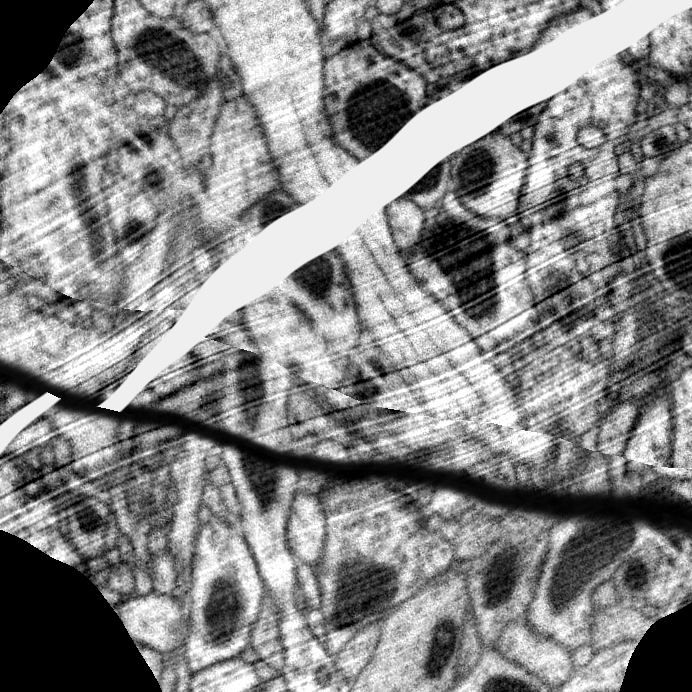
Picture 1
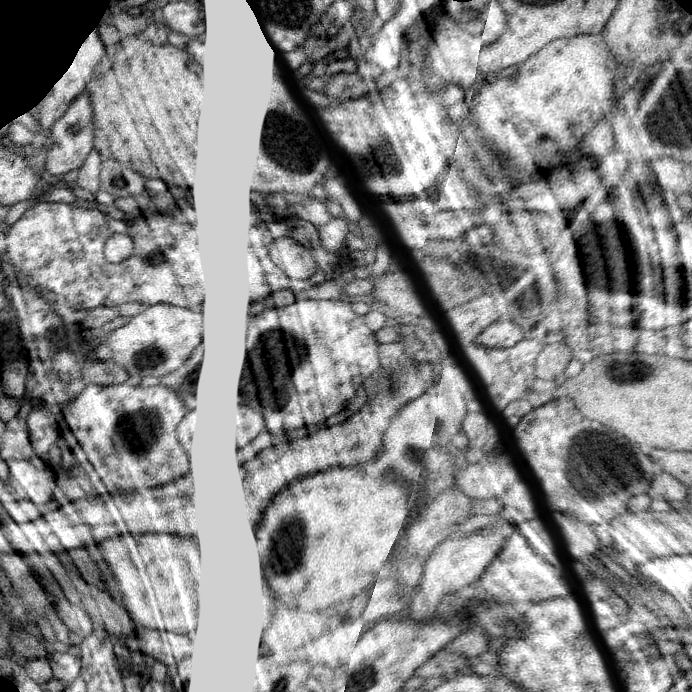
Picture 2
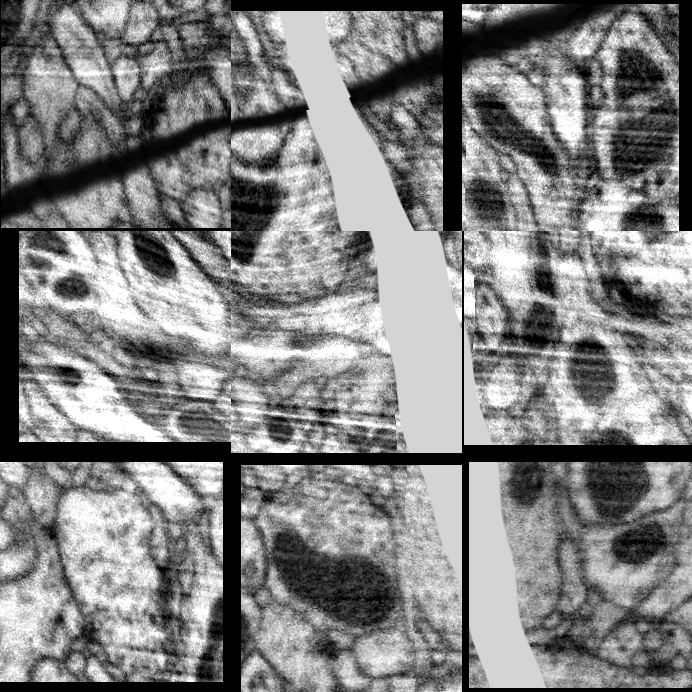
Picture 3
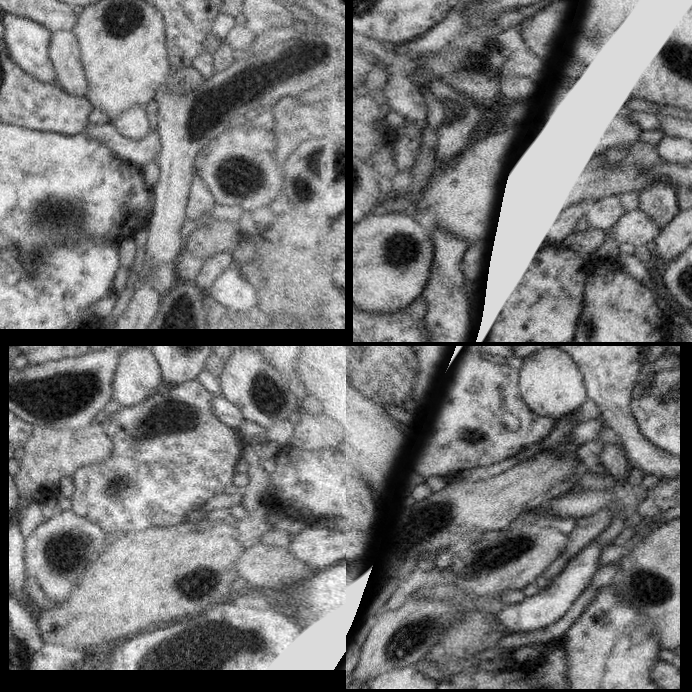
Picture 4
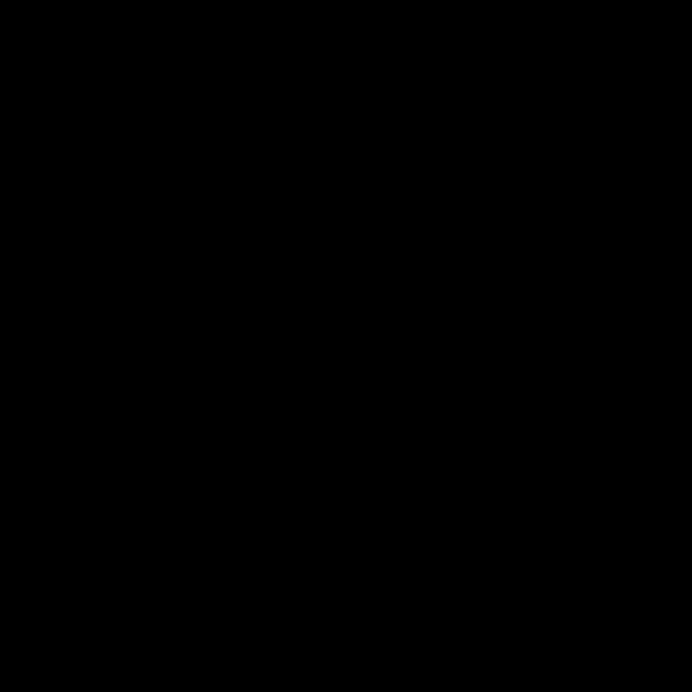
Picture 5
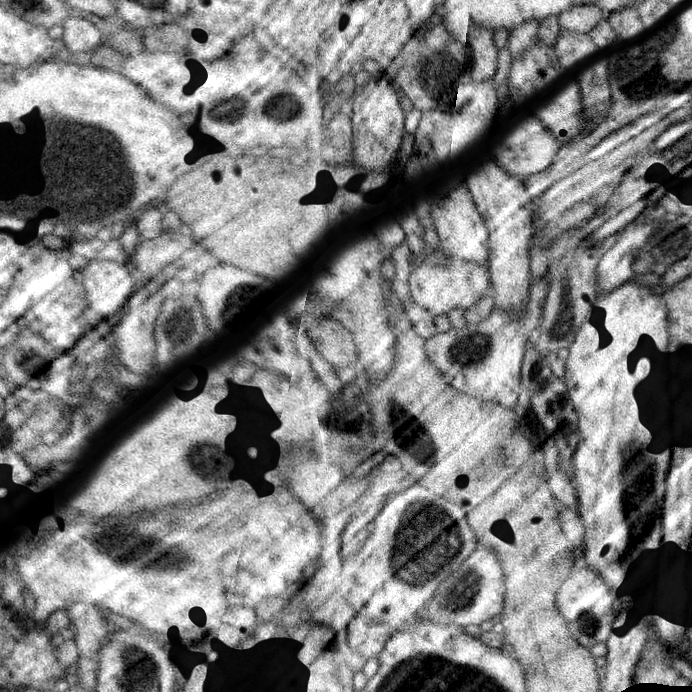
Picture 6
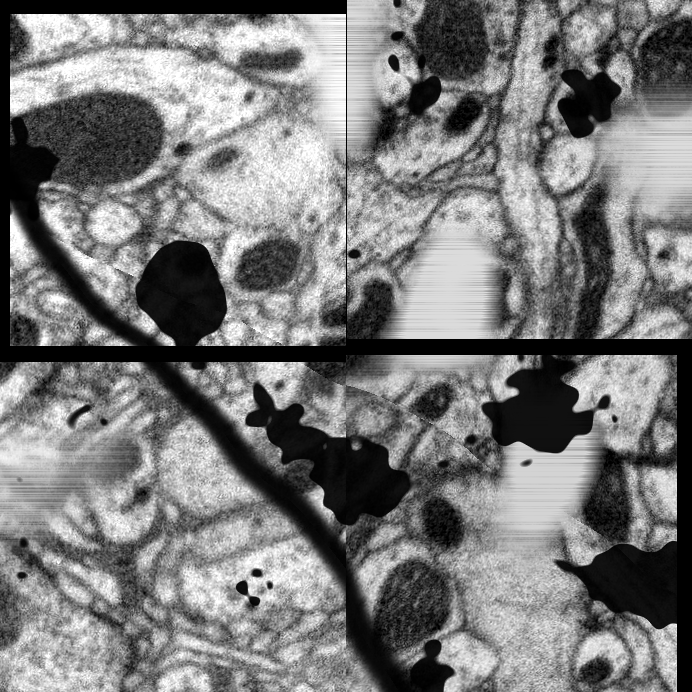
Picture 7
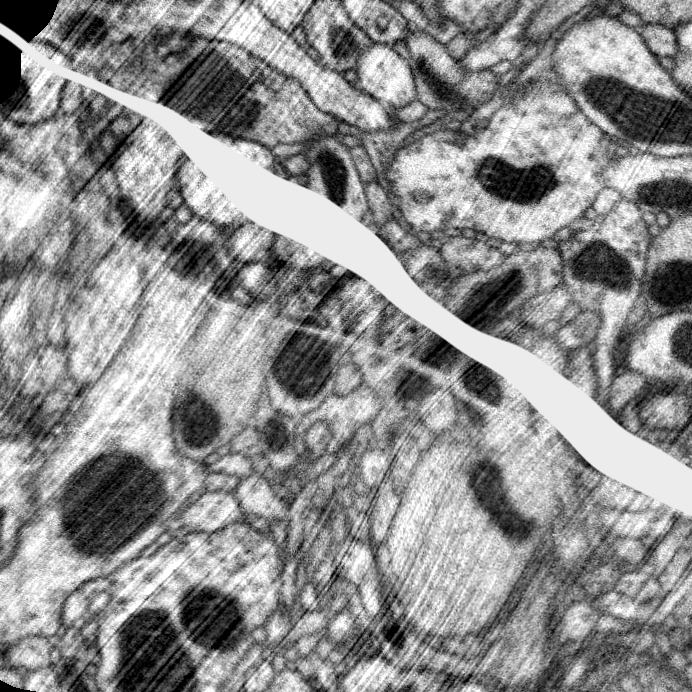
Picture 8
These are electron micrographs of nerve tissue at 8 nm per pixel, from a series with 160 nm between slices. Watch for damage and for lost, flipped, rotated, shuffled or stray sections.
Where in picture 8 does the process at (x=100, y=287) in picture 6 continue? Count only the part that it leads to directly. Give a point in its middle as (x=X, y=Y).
(x=210, y=512)

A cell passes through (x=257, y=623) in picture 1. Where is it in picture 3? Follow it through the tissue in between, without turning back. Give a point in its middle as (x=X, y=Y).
(x=282, y=637)

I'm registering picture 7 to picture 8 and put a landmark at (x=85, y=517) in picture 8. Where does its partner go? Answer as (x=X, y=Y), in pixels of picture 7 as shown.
(x=65, y=129)

